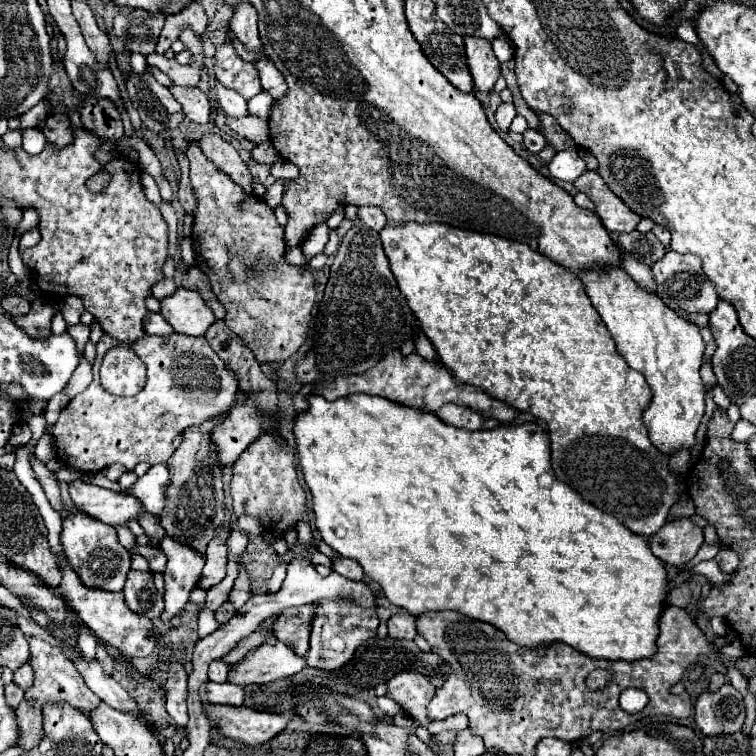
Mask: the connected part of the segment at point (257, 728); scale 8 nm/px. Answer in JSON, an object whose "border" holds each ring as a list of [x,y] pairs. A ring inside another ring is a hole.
{"border":[[[215,704],[209,706],[205,714],[209,720],[217,722],[219,734],[251,746],[265,744],[287,728],[285,716],[273,712],[259,712],[245,706],[231,708]]]}

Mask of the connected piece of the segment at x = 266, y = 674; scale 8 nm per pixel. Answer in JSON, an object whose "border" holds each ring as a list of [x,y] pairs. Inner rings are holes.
{"border":[[[275,642],[273,646],[263,644],[257,650],[247,652],[247,656],[233,664],[227,682],[237,686],[247,684],[267,684],[279,678],[293,676],[305,668],[305,658],[295,656],[291,648],[287,648],[283,642]]]}

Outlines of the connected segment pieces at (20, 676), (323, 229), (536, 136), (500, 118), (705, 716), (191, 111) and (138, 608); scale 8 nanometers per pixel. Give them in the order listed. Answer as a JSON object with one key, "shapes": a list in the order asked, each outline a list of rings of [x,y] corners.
{"shapes":[[[[29,662],[23,664],[23,666],[15,672],[13,682],[15,682],[19,688],[23,688],[23,690],[29,690],[29,688],[33,686],[33,668],[31,668]]],[[[317,224],[315,232],[311,232],[311,236],[307,236],[307,240],[301,244],[301,250],[307,258],[313,258],[315,254],[323,252],[325,244],[329,240],[329,228],[327,224]]],[[[527,128],[527,130],[523,132],[523,144],[527,146],[529,152],[535,152],[535,154],[537,154],[537,152],[545,146],[545,138],[543,138],[543,134],[531,132],[531,128]]],[[[501,104],[499,108],[497,108],[497,112],[495,112],[495,118],[497,118],[497,124],[499,124],[499,128],[501,130],[509,130],[509,126],[511,126],[511,122],[513,122],[513,118],[517,116],[517,112],[515,112],[515,106],[513,104]]],[[[725,684],[715,694],[701,694],[695,702],[695,722],[705,736],[739,732],[745,722],[741,692],[737,692],[731,684]]],[[[171,86],[169,88],[171,94],[175,96],[175,100],[183,106],[183,112],[189,120],[197,122],[197,124],[207,124],[207,116],[209,116],[209,104],[207,104],[207,96],[193,86]]],[[[129,570],[127,582],[123,588],[125,604],[129,610],[133,610],[139,616],[145,616],[149,620],[157,620],[163,612],[163,598],[157,592],[153,584],[151,572],[137,572]]]]}

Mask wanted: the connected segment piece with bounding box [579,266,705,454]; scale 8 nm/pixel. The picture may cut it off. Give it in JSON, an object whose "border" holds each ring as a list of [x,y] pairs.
{"border":[[[593,266],[579,274],[579,278],[601,320],[607,324],[617,352],[633,370],[641,372],[651,386],[653,400],[643,414],[643,422],[647,424],[653,446],[667,454],[683,446],[691,448],[705,414],[705,386],[699,376],[705,342],[697,326],[677,316],[655,292],[635,284],[619,266]]]}

